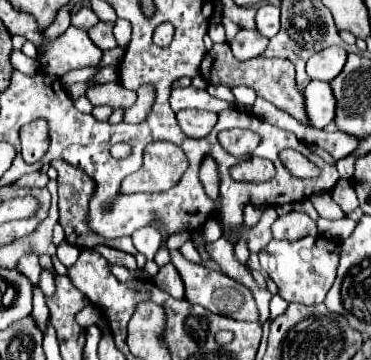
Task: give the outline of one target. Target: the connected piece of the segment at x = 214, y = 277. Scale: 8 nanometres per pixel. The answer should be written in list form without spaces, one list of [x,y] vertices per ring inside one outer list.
[[[182,231],[170,236],[170,239],[166,241],[166,249],[170,251],[170,261],[184,281],[184,299],[192,305],[200,305],[200,307],[204,307],[204,309],[208,309],[216,315],[224,315],[224,317],[230,317],[230,319],[236,319],[236,321],[258,321],[258,307],[254,303],[252,293],[246,287],[242,287],[240,283],[236,283],[234,279],[226,277],[220,271],[206,269],[202,265],[190,263],[182,257],[182,253],[178,250],[189,238],[190,235]]]

